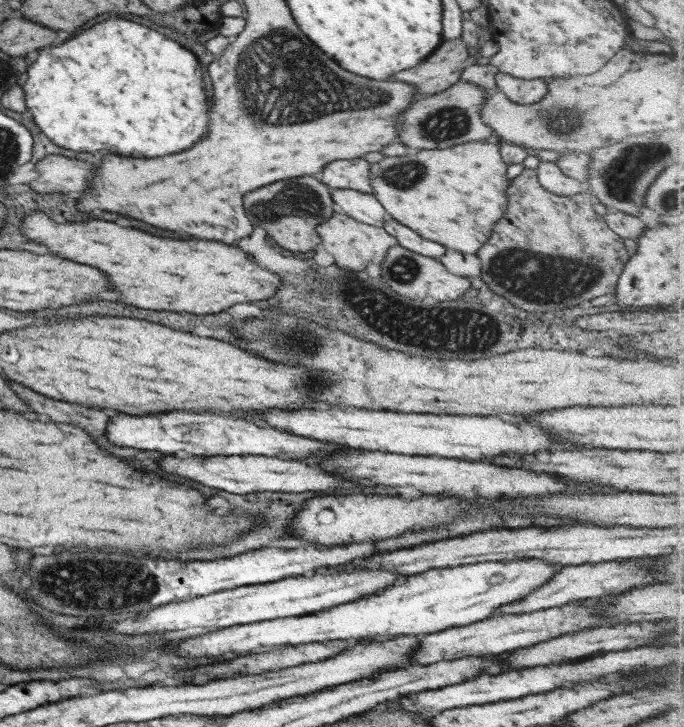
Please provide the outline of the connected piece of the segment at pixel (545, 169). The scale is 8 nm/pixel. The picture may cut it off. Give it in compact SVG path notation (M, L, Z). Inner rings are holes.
M540 161L536 178L546 190L557 195L572 196L584 192L584 184L566 176L555 162Z

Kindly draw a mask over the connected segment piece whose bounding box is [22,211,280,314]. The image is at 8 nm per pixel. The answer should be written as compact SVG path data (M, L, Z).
M32 211L22 222L22 234L66 260L104 270L120 300L136 308L216 314L241 302L264 302L280 286L276 274L256 266L248 258L249 254L222 242L166 240L106 220L56 224L50 216L42 211Z

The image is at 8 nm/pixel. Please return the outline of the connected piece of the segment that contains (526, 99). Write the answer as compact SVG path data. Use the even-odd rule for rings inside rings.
M498 71L495 76L497 91L515 103L528 104L542 100L547 93L544 79L524 80Z

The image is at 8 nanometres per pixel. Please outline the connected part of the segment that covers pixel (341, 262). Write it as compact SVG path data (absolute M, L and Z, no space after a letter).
M334 212L323 223L316 226L321 236L318 248L322 248L334 257L335 263L347 271L364 271L370 263L380 263L397 240L385 231L385 228L364 224L342 212Z

